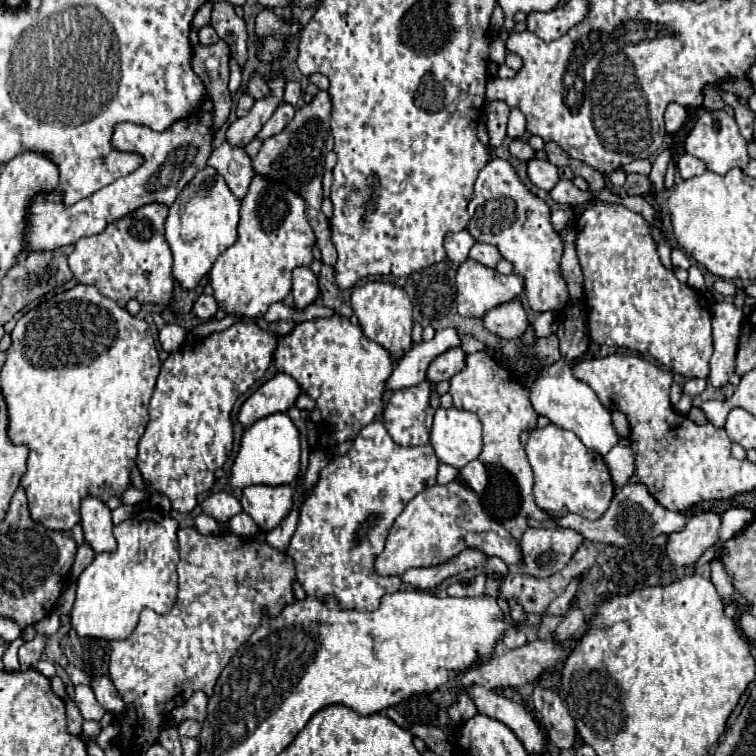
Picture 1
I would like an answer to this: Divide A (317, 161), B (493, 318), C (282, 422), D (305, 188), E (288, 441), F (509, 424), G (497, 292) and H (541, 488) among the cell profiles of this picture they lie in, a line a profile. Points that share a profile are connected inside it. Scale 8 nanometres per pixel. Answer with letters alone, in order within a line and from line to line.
A D
B
C E
F
G
H

